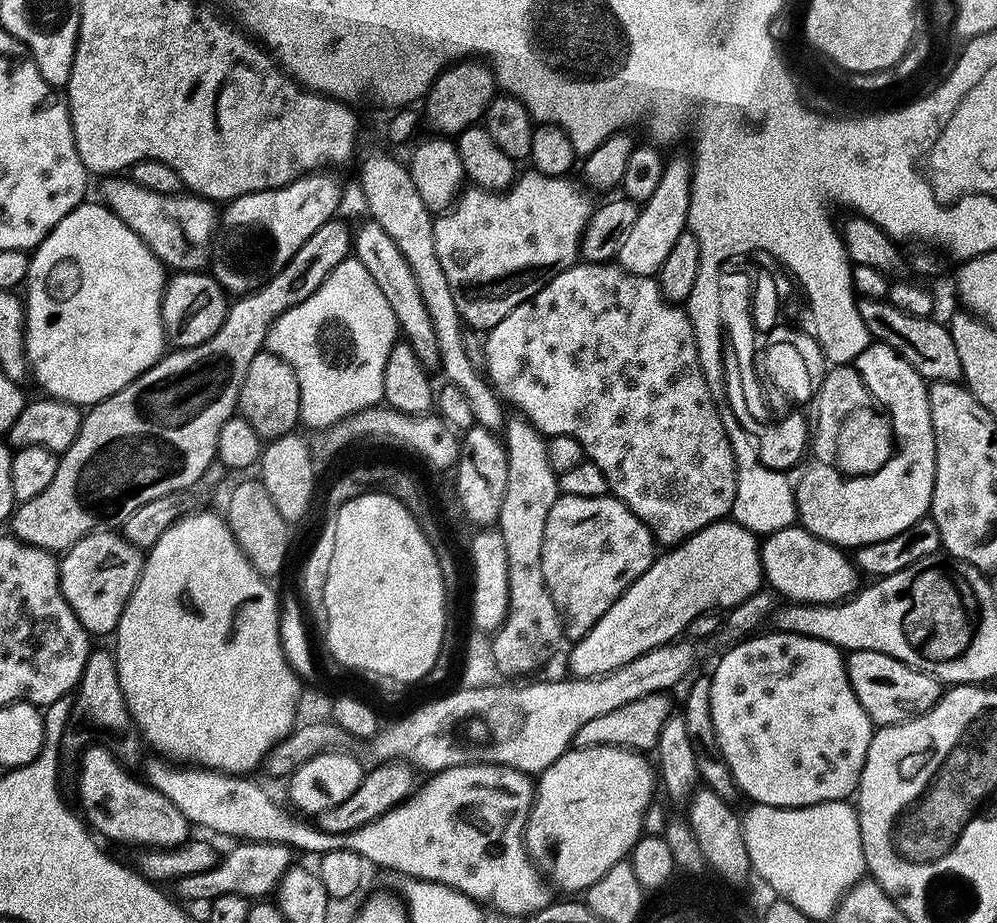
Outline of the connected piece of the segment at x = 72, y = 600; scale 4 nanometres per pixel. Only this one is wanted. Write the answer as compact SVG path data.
M97 530L82 537L73 548L67 549L59 566L60 588L84 628L93 637L104 636L107 632L108 635L115 633L124 607L132 597L136 583L140 581L141 549L115 531Z

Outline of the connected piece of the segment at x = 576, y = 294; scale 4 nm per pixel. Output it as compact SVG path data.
M577 262L570 268L564 269L563 272L559 272L553 280L549 280L548 283L544 284L538 290L538 294L534 294L526 302L522 302L518 306L514 306L514 310L510 310L510 314L506 314L506 318L502 318L502 322L498 322L498 326L494 326L487 333L488 341L484 344L484 364L483 367L486 369L487 379L490 381L493 388L496 389L497 393L509 405L513 404L518 411L521 412L523 419L527 423L531 424L537 432L543 434L545 437L551 438L553 436L569 436L574 438L582 446L585 457L591 463L598 466L598 470L604 472L604 477L608 483L611 495L615 496L617 500L622 501L626 507L639 518L642 523L648 527L648 531L652 533L655 543L657 545L664 544L663 546L675 546L683 544L689 536L694 535L696 532L701 532L706 526L716 523L718 520L723 520L731 513L732 507L734 506L734 498L736 497L736 455L732 452L732 443L728 441L728 435L724 429L724 423L722 418L718 414L716 409L716 403L714 398L710 394L710 386L706 382L704 377L704 371L700 368L700 355L696 349L696 335L692 329L692 319L689 318L687 311L683 307L669 304L665 300L664 296L660 293L659 283L651 276L635 276L629 272L625 272L623 268L617 266L615 263L587 263Z

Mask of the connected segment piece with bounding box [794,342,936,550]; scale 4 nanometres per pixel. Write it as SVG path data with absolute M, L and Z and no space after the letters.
M879 342L869 343L866 350L862 350L862 354L858 354L854 361L856 373L864 379L865 384L870 386L873 400L877 405L890 417L892 431L898 437L898 451L893 455L892 459L886 462L886 466L882 466L878 471L871 472L869 476L845 476L843 472L839 472L836 468L831 468L829 464L813 463L813 468L808 468L797 479L794 484L796 493L796 515L799 523L807 532L812 532L819 540L824 540L827 544L835 544L841 550L859 550L865 544L873 544L874 542L882 542L894 538L894 534L902 534L906 529L913 528L919 520L925 519L929 515L932 506L932 491L934 490L934 478L936 477L936 439L934 438L934 430L932 429L932 419L930 418L930 410L928 409L928 384L925 377L921 373L916 372L898 355L890 346Z

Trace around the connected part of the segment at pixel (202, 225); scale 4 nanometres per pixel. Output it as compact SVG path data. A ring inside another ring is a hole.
M112 174L100 184L99 203L109 208L153 254L161 264L180 272L195 272L203 269L207 263L208 242L212 239L212 230L216 226L218 212L213 201L205 200L195 194L158 194L138 186L124 174Z

